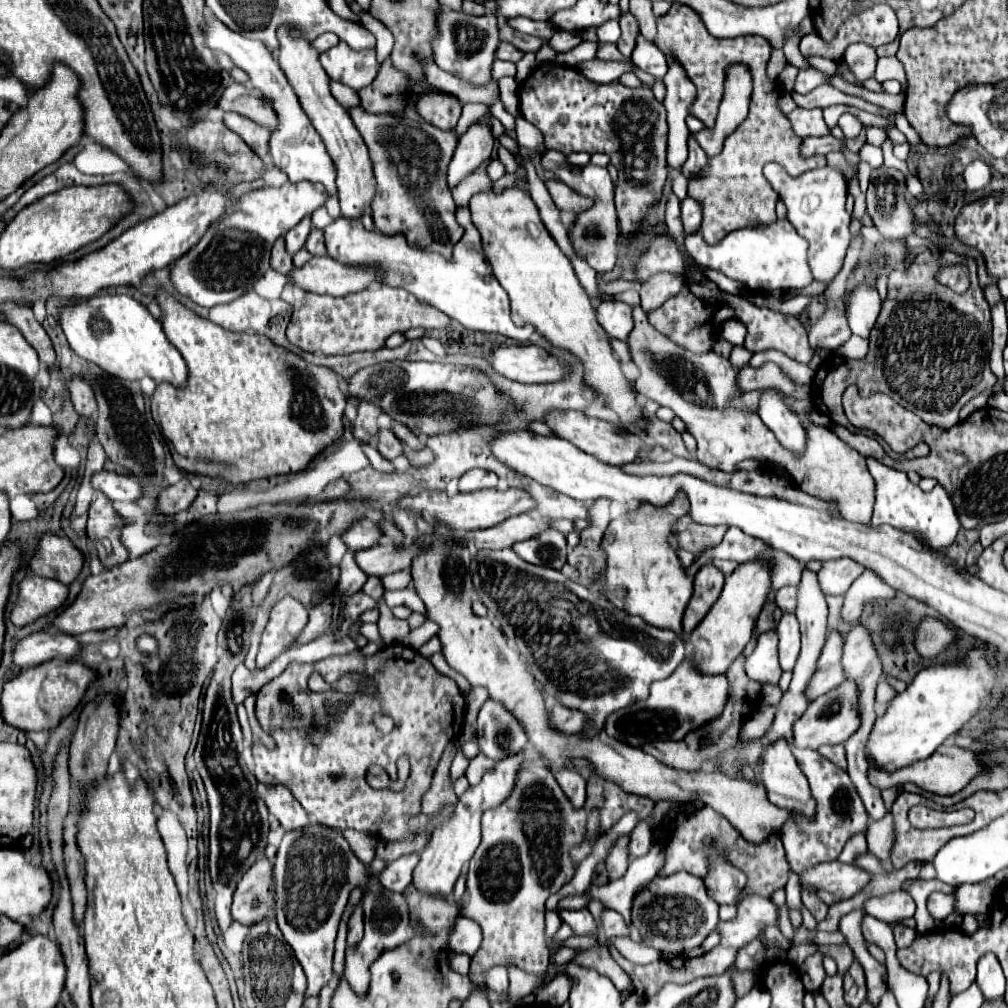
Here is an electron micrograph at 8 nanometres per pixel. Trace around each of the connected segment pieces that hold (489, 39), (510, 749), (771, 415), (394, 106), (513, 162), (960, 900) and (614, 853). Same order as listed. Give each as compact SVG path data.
M441 11L439 13L439 37L433 41L433 57L435 57L435 63L443 71L471 85L485 85L493 79L491 65L495 61L497 45L499 45L499 27L497 27L495 15L475 17L463 11Z
M487 699L477 717L481 753L493 761L519 753L527 745L525 729L497 701Z
M765 391L759 403L759 417L775 433L777 441L795 455L805 451L805 425L795 415L777 391Z
M389 59L381 65L377 79L359 91L361 107L369 113L397 113L405 109L409 79Z
M499 147L497 149L497 155L499 155L499 161L507 167L507 171L515 171L517 169L517 165L519 165L517 157L513 157L505 147Z
M991 877L989 881L981 881L977 885L959 885L955 899L959 913L989 913L995 893L1001 883Z
M629 835L617 839L617 843L613 845L613 849L611 849L611 853L609 853L607 861L605 861L605 867L607 867L607 873L609 873L609 881L623 877L625 871L627 871L627 865L629 865L627 843L629 843Z

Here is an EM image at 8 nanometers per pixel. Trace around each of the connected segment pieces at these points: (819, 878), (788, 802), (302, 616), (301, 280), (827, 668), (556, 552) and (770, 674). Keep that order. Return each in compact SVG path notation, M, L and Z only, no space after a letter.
M831 861L805 869L805 873L799 875L799 885L803 891L815 891L823 903L833 905L859 893L869 879L871 875L855 865Z
M777 741L769 747L761 761L761 781L767 787L767 797L781 809L797 809L805 817L813 817L815 801L809 793L809 783L799 771L795 757L785 741Z
M283 597L275 603L269 613L269 621L265 625L257 653L259 669L269 665L299 637L299 633L307 625L307 613L309 611L293 597Z
M323 255L323 257L313 257L303 267L291 269L289 279L293 281L293 285L299 285L303 291L343 297L367 289L379 277L371 269L347 267Z
M831 629L825 641L825 647L821 651L821 657L817 661L817 673L813 675L811 685L807 689L807 695L811 701L819 695L829 693L839 683L845 681L841 655L843 655L843 635L837 629Z
M545 529L537 537L515 543L513 551L533 565L545 565L561 569L567 561L567 543L565 535L555 529Z
M771 629L769 633L761 633L755 651L745 661L747 675L759 683L777 685L783 669L777 661L777 631Z

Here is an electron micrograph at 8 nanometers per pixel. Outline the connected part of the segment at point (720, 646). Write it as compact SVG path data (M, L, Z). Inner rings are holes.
M759 561L739 565L725 579L725 587L723 587L721 597L709 609L709 613L705 615L701 625L697 625L697 629L685 639L687 647L693 653L691 661L693 661L695 669L699 669L705 675L727 673L729 665L741 655L741 651L749 643L751 631L753 631L753 621L761 613L769 589L771 589L771 579L769 579L767 565L763 565Z

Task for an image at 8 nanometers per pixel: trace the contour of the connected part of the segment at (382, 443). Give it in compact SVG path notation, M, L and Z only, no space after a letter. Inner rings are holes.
M381 429L381 431L379 431L379 435L377 435L377 449L379 449L379 453L381 453L385 459L389 459L389 461L393 461L395 457L403 455L403 445L401 445L401 441L395 437L393 431L387 431L387 429Z

